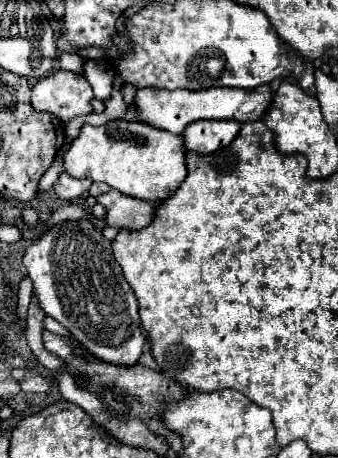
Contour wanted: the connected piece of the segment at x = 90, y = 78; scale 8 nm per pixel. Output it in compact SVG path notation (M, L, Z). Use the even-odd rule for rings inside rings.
M90 59L90 61L86 61L82 75L92 85L96 99L100 99L100 101L110 99L110 93L112 93L112 87L114 87L112 79L114 79L116 71L114 71L114 67L108 59L100 59L100 61Z

